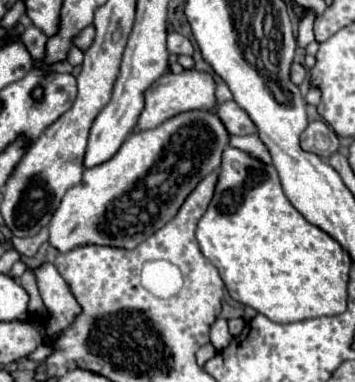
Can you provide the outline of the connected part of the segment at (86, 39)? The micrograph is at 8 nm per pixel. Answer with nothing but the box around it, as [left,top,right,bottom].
[73,25,95,51]

